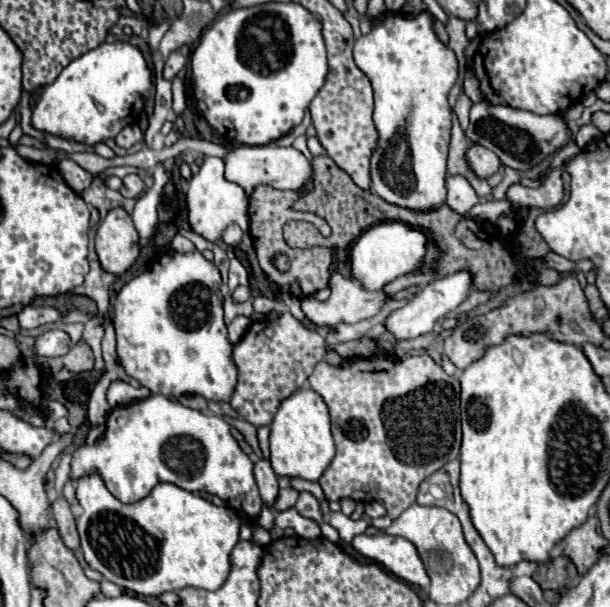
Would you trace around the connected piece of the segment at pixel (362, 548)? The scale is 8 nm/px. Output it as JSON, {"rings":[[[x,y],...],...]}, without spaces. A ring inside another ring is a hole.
{"rings":[[[361,534],[355,536],[351,544],[359,554],[379,562],[385,570],[393,572],[401,580],[419,588],[427,588],[427,584],[431,584],[431,580],[427,580],[423,560],[419,560],[419,552],[409,540],[389,534]]]}

